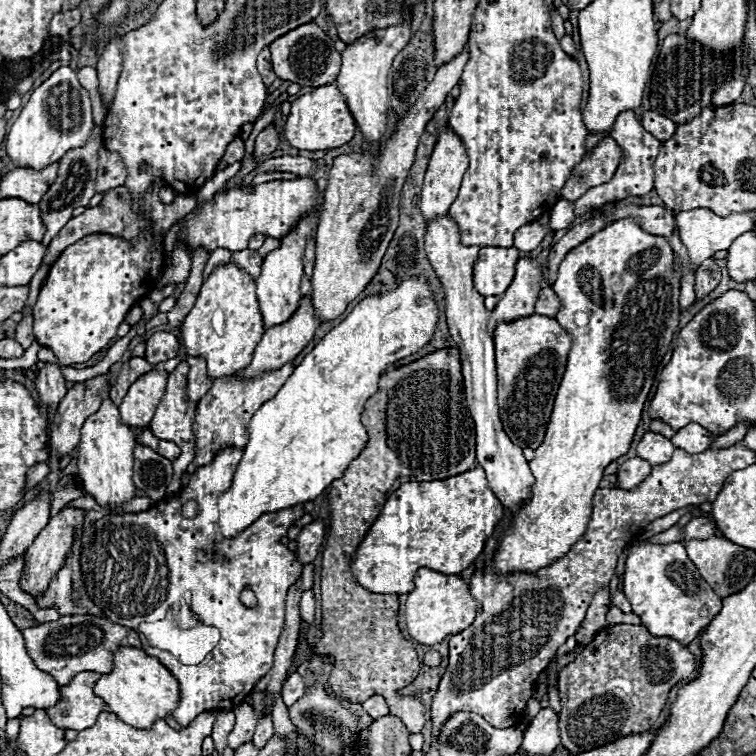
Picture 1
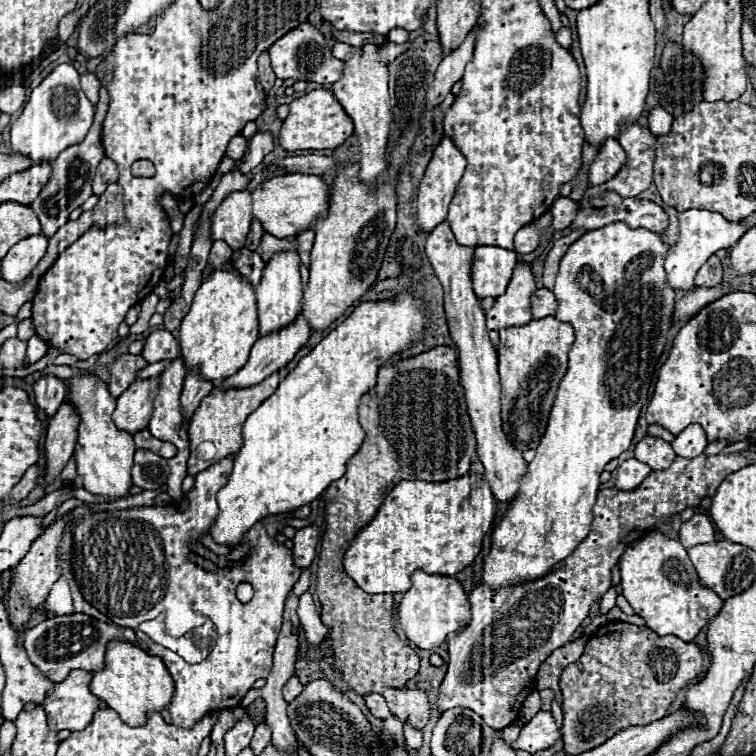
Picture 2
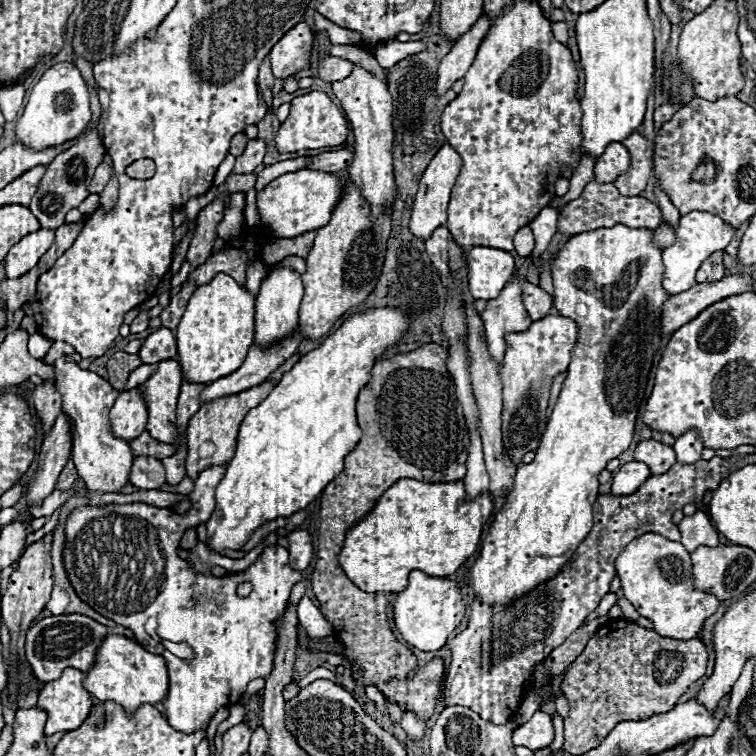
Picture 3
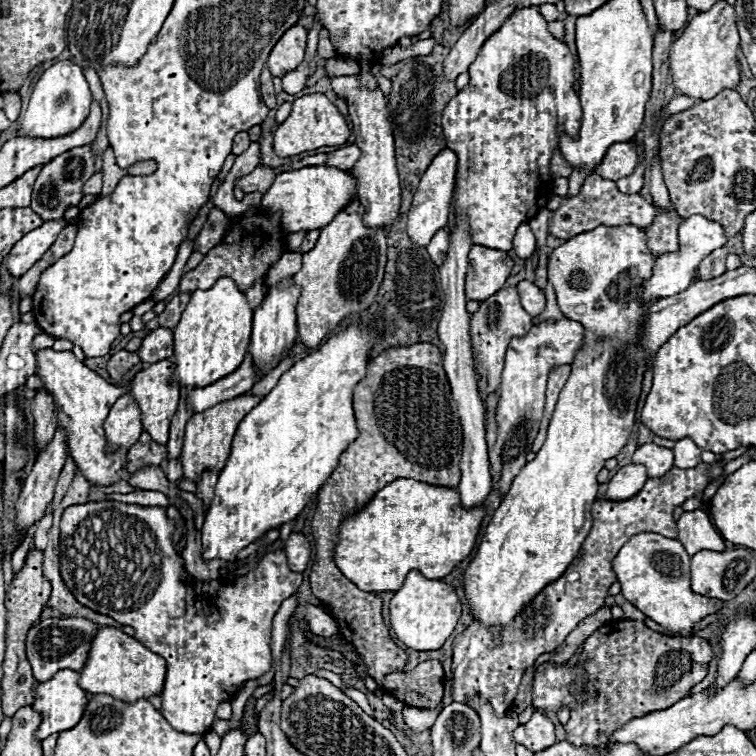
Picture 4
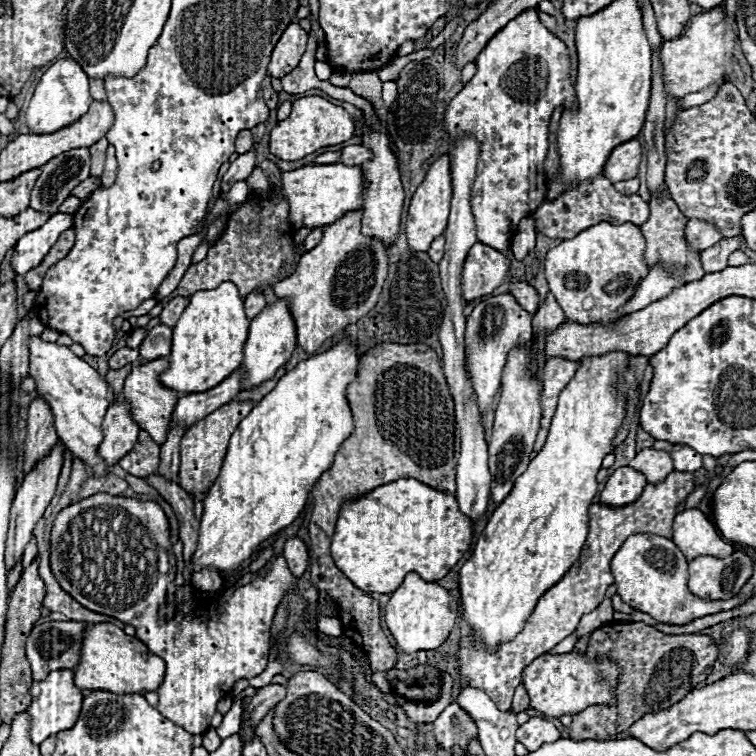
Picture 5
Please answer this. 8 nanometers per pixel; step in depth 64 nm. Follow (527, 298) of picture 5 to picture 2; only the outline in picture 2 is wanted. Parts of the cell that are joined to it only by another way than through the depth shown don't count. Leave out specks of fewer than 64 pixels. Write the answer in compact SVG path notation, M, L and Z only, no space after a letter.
M540 288L536 290L536 294L532 296L532 316L538 318L546 318L546 316L554 316L558 308L556 296L552 290L548 288Z

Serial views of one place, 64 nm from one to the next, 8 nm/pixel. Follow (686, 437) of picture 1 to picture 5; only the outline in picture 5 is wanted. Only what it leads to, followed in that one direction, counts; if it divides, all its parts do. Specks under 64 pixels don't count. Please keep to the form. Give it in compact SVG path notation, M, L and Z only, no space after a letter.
M676 444L672 450L672 458L674 458L674 468L678 472L694 472L702 468L702 456L686 444Z

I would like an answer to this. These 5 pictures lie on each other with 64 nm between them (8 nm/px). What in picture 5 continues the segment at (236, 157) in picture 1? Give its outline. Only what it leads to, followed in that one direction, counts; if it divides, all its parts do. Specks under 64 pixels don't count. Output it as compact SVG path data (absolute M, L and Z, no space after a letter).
M250 130L238 132L238 138L236 138L236 152L238 152L238 154L244 154L244 152L248 152L252 146L254 146L254 142L252 142Z

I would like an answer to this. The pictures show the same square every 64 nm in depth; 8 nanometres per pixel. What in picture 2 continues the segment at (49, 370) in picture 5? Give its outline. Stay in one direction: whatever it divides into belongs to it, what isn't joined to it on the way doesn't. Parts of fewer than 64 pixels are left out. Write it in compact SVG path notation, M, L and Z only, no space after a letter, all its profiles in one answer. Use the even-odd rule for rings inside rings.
M163 360L154 364L148 364L148 366L146 366L146 368L142 369L137 377L136 380L140 380L140 379L146 379L152 376L157 376L159 375L161 372L163 372L165 370L165 368L167 367L168 364L170 364L172 362L172 360ZM82 376L72 378L68 386L68 398L80 412L80 426L78 426L78 442L74 450L78 474L84 480L84 488L96 496L118 500L126 498L132 488L132 460L134 460L134 440L132 434L118 430L112 414L116 410L116 400L110 396L106 382L98 376Z

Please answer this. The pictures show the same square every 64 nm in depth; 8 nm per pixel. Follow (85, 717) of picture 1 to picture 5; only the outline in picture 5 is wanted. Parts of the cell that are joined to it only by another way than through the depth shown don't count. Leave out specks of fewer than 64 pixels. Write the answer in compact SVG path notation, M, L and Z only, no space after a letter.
M56 670L46 680L32 682L30 694L34 698L30 704L30 718L32 718L30 736L32 736L34 744L40 744L48 736L58 734L62 730L68 730L76 724L84 696L82 696L80 688L76 688L76 684L74 684L74 672L72 670Z

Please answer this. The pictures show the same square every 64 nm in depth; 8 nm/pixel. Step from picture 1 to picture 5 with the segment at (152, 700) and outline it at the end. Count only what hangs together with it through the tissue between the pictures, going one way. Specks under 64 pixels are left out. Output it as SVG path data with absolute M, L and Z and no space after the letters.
M88 624L82 642L82 658L74 668L76 686L82 690L106 690L112 694L146 694L154 692L164 680L166 664L160 656L152 654L134 636L124 634L114 624Z

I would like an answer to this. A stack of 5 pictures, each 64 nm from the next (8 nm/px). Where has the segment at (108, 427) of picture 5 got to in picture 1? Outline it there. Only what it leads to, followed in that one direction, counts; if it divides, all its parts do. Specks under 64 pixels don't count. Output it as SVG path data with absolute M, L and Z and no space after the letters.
M152 370L148 374L142 374L126 392L122 404L120 404L120 418L128 426L148 426L158 404L164 398L166 382L168 382L166 370Z

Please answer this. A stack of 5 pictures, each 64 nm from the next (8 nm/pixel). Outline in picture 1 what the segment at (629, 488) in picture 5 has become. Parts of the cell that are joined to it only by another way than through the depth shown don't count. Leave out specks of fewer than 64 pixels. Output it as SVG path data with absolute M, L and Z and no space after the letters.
M630 458L618 468L618 478L622 488L636 488L640 480L644 480L652 472L652 464L642 460L642 458Z

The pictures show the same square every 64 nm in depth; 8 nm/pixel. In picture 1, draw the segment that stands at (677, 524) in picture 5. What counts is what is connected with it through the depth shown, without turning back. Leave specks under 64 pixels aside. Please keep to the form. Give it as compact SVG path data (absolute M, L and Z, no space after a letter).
M712 516L692 518L692 520L684 526L686 542L692 540L692 538L708 538L708 536L714 536L714 532L716 532L716 524L714 524Z

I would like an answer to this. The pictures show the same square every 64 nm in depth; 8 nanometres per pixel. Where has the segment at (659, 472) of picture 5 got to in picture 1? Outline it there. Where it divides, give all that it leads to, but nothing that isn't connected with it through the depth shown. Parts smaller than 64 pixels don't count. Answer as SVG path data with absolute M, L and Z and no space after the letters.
M646 432L636 446L636 452L640 458L644 458L652 466L656 466L656 464L664 464L664 460L668 460L668 456L672 456L674 448L676 446L668 438L664 438L662 434Z

